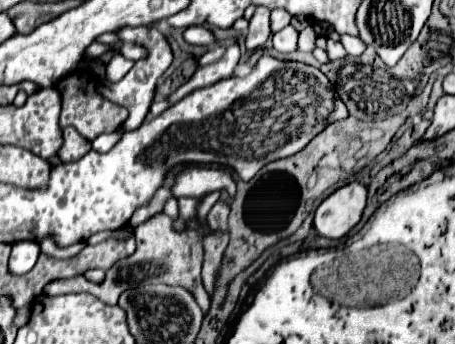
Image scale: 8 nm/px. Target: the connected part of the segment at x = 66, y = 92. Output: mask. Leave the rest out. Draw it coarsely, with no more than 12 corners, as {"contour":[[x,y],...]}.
{"contour":[[77,70],[59,84],[61,128],[87,140],[127,120],[101,98],[97,78]]}

